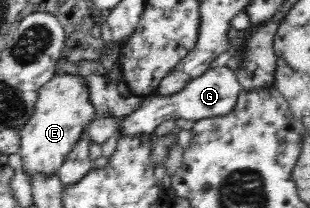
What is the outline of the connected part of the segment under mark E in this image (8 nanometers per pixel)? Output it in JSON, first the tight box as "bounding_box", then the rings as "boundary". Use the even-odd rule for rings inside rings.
{"bounding_box":[20,68,96,177],"boundary":[[[70,68],[64,74],[54,75],[40,88],[35,106],[34,116],[20,130],[23,171],[27,177],[35,173],[58,174],[60,164],[96,118],[87,80],[79,74],[73,74]]]}

